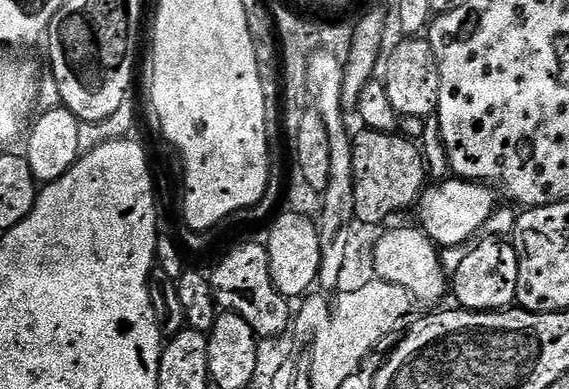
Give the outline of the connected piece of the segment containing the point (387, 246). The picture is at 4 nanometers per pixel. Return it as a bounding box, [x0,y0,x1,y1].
[372,226,449,305]

